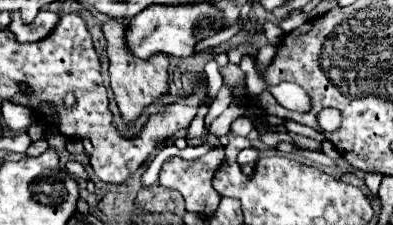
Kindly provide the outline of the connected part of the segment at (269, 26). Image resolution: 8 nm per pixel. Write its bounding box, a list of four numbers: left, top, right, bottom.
[265,22,283,46]

